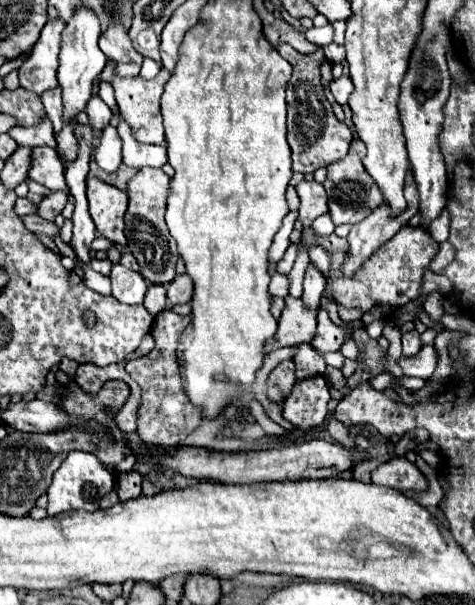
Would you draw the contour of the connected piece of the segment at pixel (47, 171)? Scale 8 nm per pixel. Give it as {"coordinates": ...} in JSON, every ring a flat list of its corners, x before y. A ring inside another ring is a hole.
{"coordinates":[[34,147,30,157,32,161,30,161,28,179,52,191,64,191,66,195,70,195,64,181,64,167,58,165,58,153,52,147]]}

